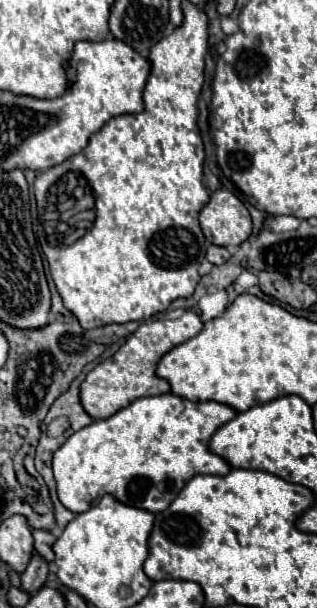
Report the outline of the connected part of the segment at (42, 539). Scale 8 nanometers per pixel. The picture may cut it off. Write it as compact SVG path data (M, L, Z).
M33 530L33 538L35 538L35 550L37 554L45 560L45 562L53 562L55 560L55 554L53 554L53 544L55 544L55 538L51 532L45 532L45 530Z

